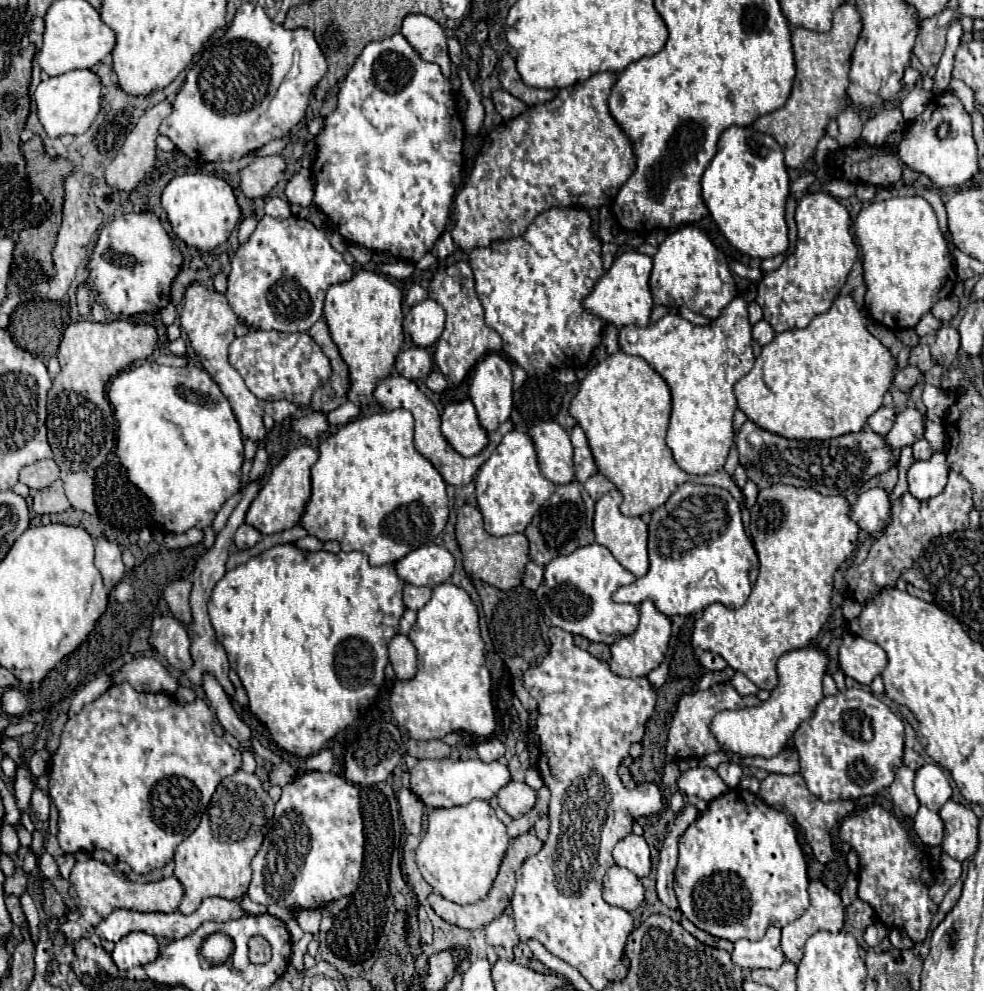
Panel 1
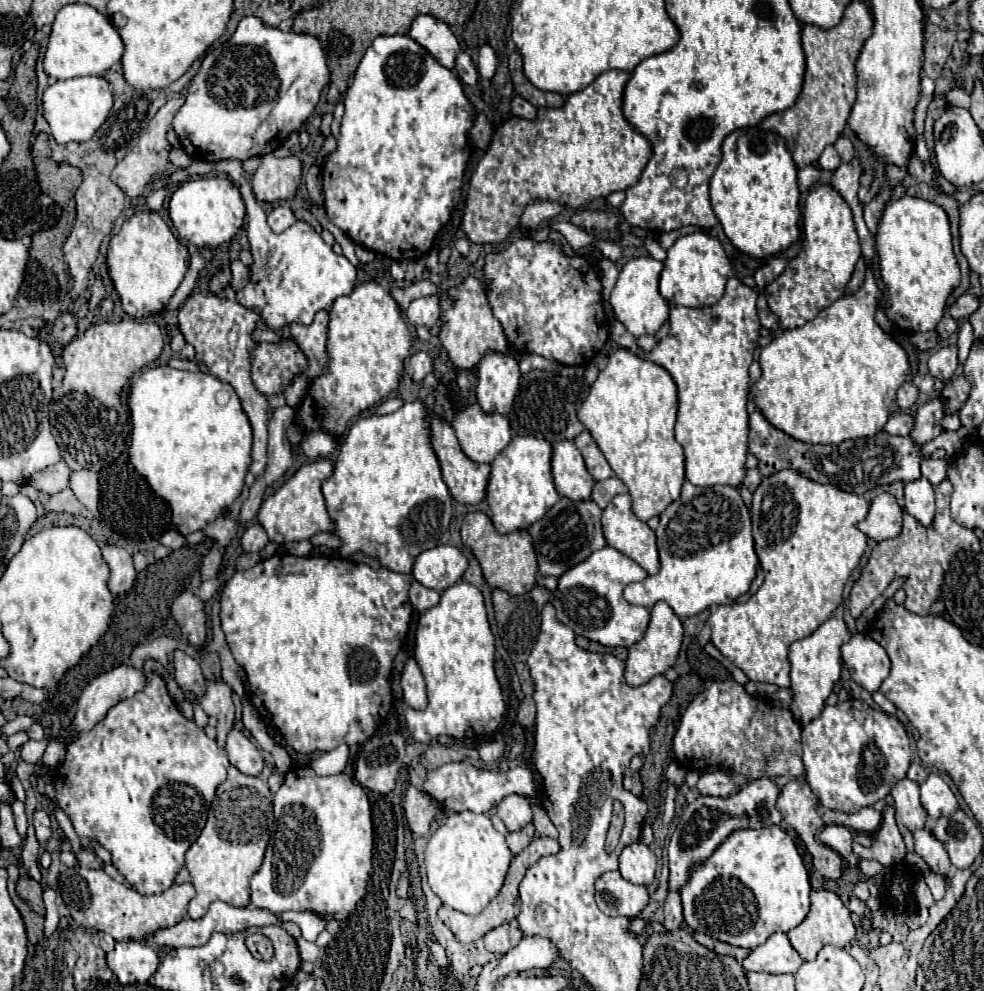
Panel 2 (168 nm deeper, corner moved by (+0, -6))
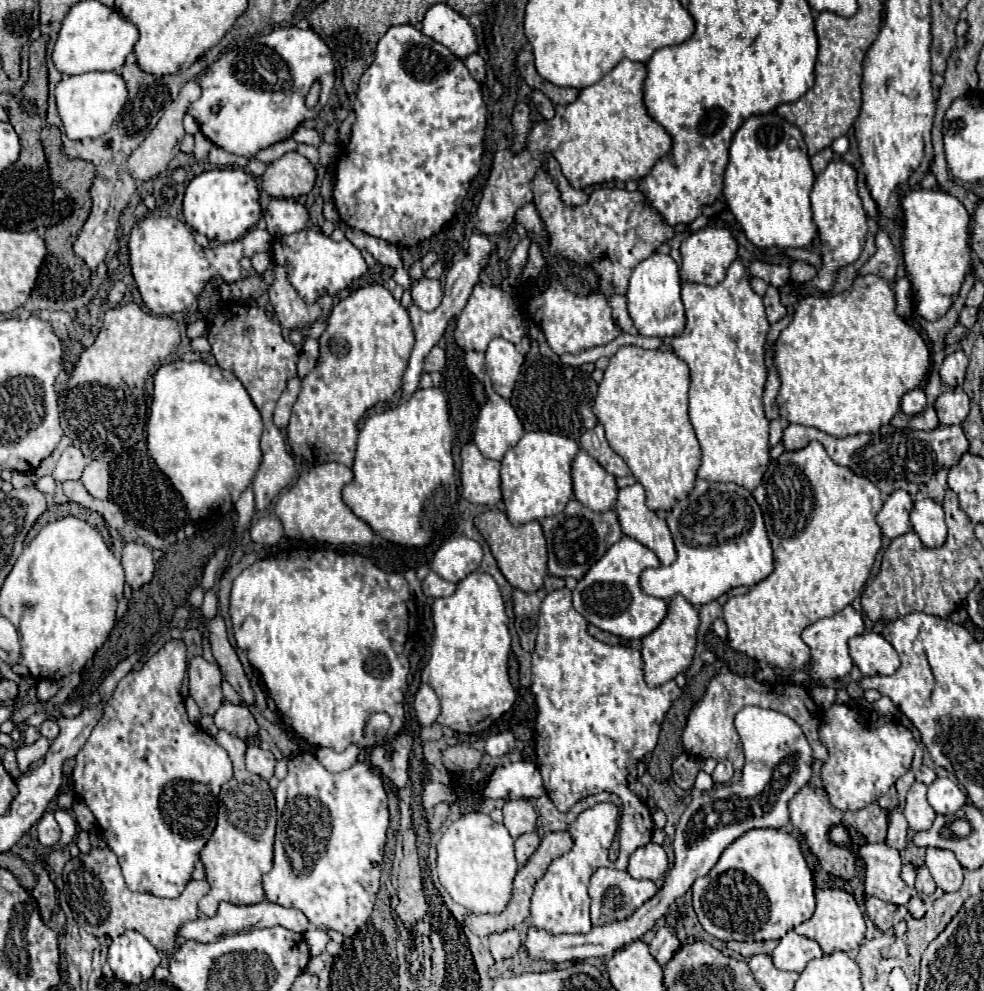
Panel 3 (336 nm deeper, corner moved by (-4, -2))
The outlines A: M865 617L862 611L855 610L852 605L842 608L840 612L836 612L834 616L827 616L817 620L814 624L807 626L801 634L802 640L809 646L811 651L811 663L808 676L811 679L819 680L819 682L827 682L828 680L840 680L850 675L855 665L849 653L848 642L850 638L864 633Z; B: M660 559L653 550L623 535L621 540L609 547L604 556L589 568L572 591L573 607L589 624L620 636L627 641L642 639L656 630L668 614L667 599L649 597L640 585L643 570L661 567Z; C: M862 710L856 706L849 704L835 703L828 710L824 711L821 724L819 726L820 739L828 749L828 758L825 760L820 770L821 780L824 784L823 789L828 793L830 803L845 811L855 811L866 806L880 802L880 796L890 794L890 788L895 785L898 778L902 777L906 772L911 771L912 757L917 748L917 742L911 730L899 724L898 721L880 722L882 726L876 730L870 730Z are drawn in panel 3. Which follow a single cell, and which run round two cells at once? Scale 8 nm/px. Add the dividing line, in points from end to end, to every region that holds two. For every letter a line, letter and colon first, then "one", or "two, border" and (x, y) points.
A: one
B: one
C: one

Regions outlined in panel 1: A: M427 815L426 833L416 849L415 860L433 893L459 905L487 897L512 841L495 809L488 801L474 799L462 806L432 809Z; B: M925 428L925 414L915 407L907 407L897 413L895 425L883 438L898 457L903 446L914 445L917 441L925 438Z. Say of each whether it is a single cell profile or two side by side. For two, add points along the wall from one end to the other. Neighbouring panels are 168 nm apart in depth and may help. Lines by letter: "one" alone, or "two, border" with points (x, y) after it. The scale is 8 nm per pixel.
A: one
B: one

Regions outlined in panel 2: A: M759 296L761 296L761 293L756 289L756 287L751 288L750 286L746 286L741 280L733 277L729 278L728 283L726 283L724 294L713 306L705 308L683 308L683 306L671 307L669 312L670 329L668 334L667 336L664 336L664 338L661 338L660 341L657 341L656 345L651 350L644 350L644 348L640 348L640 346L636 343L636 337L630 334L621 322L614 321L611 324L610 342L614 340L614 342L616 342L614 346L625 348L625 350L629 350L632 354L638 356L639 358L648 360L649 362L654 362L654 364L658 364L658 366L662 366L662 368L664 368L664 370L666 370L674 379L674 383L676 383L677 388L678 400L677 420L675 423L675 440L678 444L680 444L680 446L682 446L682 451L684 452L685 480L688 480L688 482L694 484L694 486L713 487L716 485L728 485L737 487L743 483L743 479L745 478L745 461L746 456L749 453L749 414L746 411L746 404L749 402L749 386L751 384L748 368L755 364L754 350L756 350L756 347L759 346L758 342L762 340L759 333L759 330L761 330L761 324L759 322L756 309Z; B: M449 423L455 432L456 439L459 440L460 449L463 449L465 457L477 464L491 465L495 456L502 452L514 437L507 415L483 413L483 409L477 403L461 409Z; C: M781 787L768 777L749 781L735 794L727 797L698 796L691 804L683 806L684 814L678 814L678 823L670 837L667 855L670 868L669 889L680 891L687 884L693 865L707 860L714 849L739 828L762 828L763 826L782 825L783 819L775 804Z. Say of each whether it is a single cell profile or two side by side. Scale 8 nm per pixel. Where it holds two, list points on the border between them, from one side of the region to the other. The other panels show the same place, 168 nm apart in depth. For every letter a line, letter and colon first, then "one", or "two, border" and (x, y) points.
A: one
B: one
C: one

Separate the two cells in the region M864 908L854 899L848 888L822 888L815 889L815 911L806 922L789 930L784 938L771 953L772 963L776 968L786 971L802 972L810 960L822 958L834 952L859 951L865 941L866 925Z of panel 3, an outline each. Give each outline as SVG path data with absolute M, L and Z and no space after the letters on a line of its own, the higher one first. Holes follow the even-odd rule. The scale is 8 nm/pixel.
M822 886L822 888L815 889L815 911L812 917L799 926L795 926L793 931L806 938L811 938L811 940L816 940L824 955L838 951L846 953L852 952L852 950L859 951L866 934L864 915L864 908L858 905L848 888Z
M789 930L771 953L776 968L786 971L802 972L810 960L822 958L824 952L816 940L796 934Z

